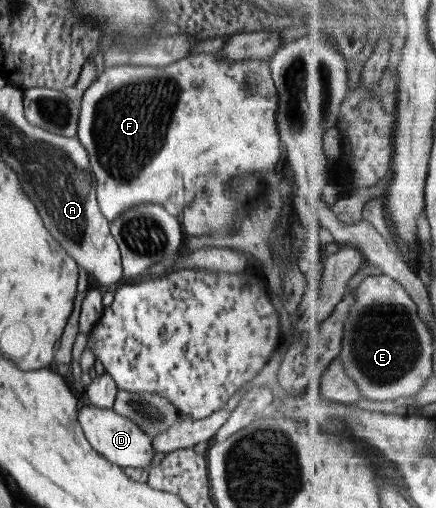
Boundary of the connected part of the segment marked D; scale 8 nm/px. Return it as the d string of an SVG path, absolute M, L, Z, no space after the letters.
M91 403L77 411L77 419L90 445L108 461L123 469L126 467L148 469L151 466L155 454L154 446L152 446L153 439L132 420L118 415L111 407L100 408Z

